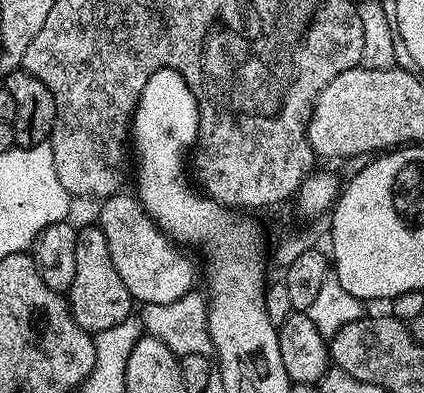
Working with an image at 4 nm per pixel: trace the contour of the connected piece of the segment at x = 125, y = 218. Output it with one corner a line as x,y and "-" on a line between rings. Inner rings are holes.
112,194
99,203
98,225
106,236
110,260
114,260
114,268
118,276
122,276
122,284
126,284
130,296
137,303
174,302
195,289
196,264
177,243
158,229
155,218
151,218
139,201
129,194

